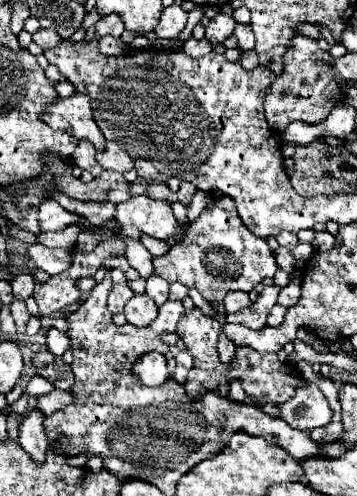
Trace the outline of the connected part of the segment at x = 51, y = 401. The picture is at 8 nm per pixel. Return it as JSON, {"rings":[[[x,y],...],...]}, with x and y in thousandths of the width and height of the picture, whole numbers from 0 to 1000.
{"rings":[[[148,784],[143,792],[115,796],[104,804],[104,821],[120,837],[148,837],[154,829],[165,829],[165,821],[182,821],[188,813],[199,813],[199,792],[171,784]]]}

